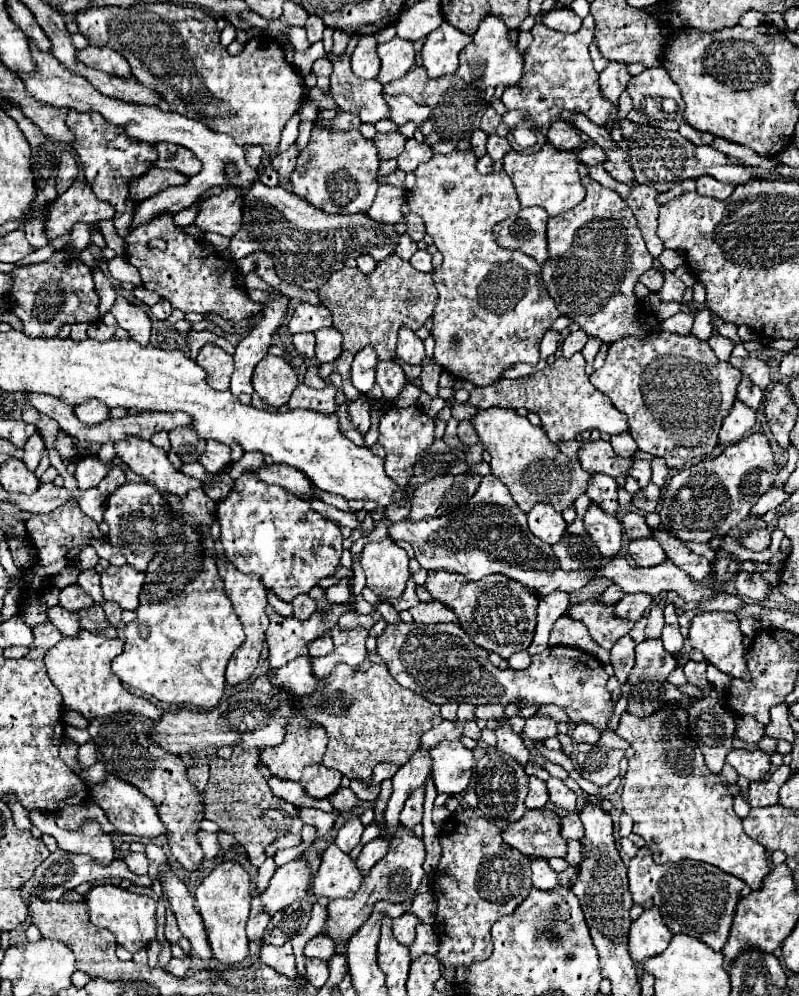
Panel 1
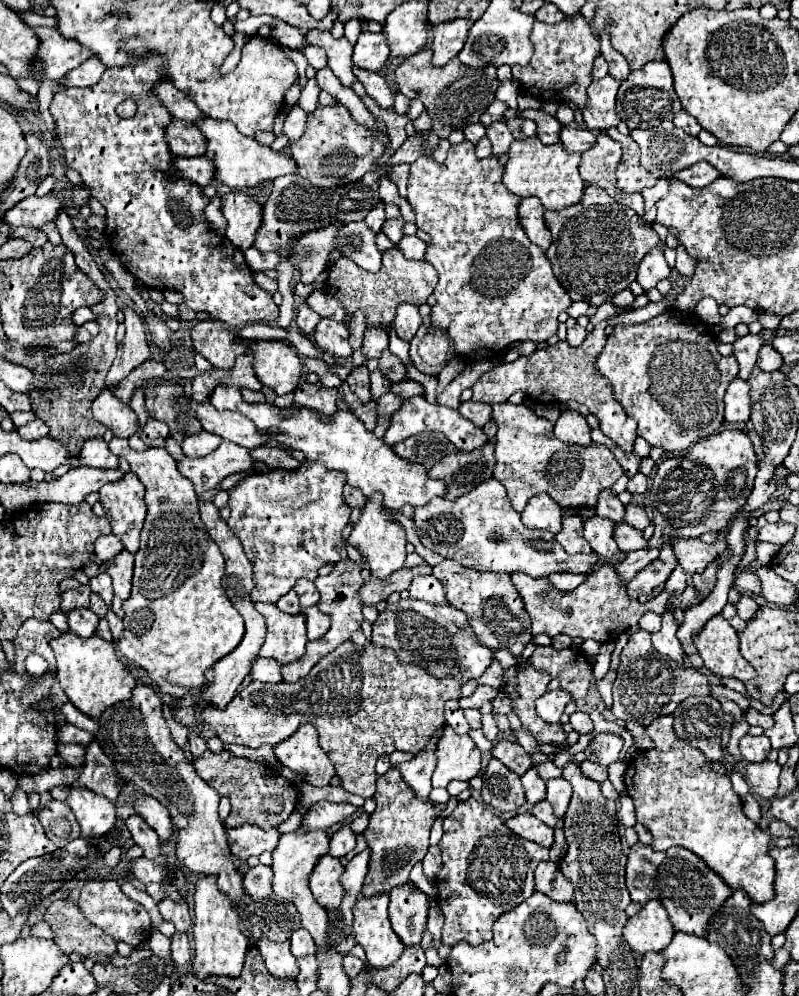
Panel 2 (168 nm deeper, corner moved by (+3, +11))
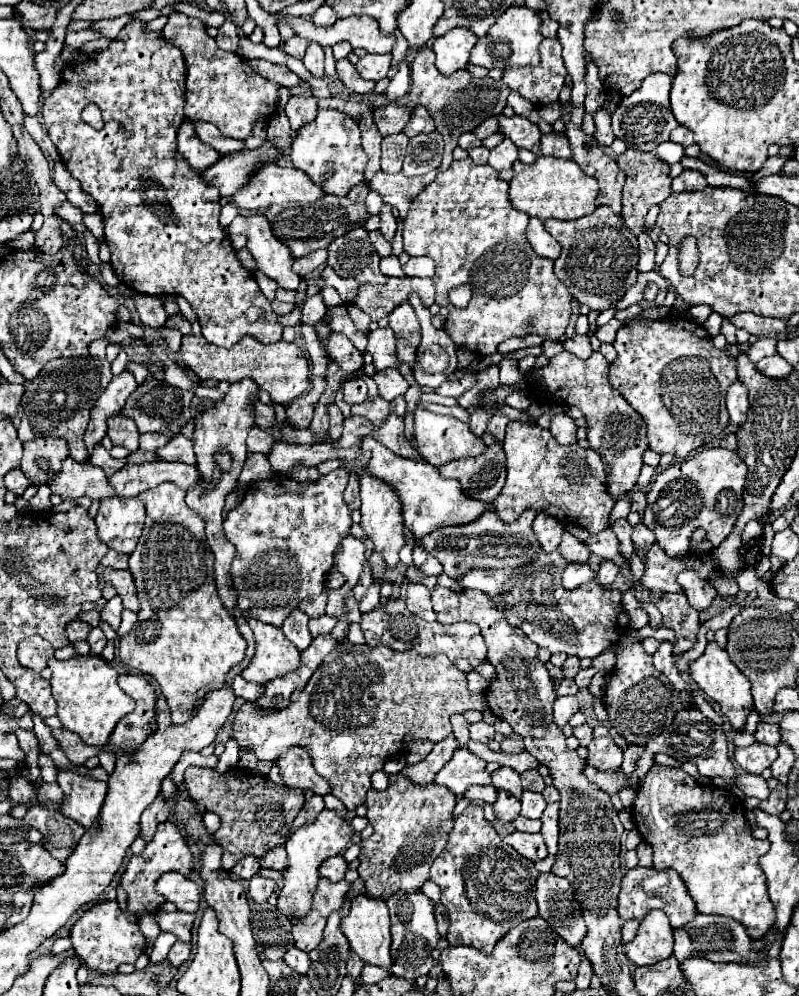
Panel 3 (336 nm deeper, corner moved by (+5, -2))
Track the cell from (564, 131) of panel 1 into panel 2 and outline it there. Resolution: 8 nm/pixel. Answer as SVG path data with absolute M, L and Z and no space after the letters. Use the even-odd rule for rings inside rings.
M528 108L528 110L518 112L516 116L518 118L528 118L528 120L536 122L536 126L538 126L538 138L540 138L542 144L556 144L560 140L560 128L562 128L562 124L554 116L546 114L544 110L530 110Z

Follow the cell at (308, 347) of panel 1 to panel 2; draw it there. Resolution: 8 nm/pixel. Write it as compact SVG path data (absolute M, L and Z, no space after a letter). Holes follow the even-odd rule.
M306 302L298 306L296 324L298 324L298 328L300 328L304 334L312 334L312 332L314 332L314 328L316 328L316 324L320 322L320 318L322 318L322 316L318 316L312 308L308 308L308 304L306 304Z

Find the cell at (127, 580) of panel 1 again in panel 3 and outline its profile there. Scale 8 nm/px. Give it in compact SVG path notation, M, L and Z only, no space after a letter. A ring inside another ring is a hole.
M106 567L102 577L112 583L112 587L114 587L114 589L118 591L118 595L122 597L122 603L124 603L126 609L130 609L130 611L138 611L138 609L140 609L140 603L138 603L138 599L136 599L134 579L132 579L132 573L130 573L128 569L120 571L120 569L110 569L110 567Z

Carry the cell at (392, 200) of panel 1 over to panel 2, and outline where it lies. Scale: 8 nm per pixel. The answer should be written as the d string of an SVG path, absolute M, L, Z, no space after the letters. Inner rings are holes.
M378 204L378 208L372 208L372 212L366 216L366 224L368 228L372 228L372 232L380 232L382 230L382 224L386 220L386 212L384 212L384 204Z

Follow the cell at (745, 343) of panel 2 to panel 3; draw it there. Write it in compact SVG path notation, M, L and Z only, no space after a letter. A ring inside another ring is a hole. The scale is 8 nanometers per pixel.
M762 337L754 345L750 345L750 349L746 351L746 357L752 363L758 363L760 359L764 359L768 355L774 355L774 353L776 353L776 339L774 337Z

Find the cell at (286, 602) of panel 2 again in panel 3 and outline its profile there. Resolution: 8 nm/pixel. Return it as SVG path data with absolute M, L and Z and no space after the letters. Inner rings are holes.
M294 609L290 617L286 617L286 621L282 623L282 631L300 651L304 651L312 641L312 635L308 631L308 617L298 609Z

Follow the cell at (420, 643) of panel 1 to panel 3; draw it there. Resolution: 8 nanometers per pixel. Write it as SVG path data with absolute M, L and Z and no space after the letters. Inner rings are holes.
M390 599L388 605L378 605L374 611L368 611L362 615L360 627L366 637L366 645L386 645L396 653L402 651L412 651L418 655L446 655L456 669L462 673L474 671L478 665L484 663L486 659L486 645L480 635L478 625L474 623L454 623L454 625L442 625L438 621L426 623L420 617L414 617L408 609L406 603L400 599Z

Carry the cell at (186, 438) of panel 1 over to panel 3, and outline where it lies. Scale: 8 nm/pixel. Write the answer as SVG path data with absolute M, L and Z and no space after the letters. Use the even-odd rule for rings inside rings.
M148 375L148 379L128 397L122 415L134 419L140 433L162 433L164 437L172 439L180 435L182 427L192 419L192 409L190 409L192 395L194 395L192 391L172 387L170 383L160 381L154 375Z

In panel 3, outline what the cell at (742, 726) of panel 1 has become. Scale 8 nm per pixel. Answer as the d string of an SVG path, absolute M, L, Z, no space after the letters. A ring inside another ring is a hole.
M758 723L758 729L754 733L756 741L758 743L764 743L764 745L776 745L780 741L780 729L778 725L772 725L772 723Z

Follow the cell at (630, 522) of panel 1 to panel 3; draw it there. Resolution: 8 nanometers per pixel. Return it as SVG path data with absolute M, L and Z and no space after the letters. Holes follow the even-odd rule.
M638 523L638 525L634 525L634 529L632 529L632 541L634 541L634 545L638 547L638 549L648 549L648 547L652 547L654 545L654 533L646 527L646 525L642 525L642 523Z

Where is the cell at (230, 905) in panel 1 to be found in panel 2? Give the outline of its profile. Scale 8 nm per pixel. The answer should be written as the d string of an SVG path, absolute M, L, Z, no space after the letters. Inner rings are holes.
M204 876L196 884L194 892L194 960L192 960L192 974L198 980L206 980L210 976L228 976L238 978L244 966L248 942L244 934L238 928L236 908L232 908L232 902L228 902L228 896L224 896L218 890L216 876Z

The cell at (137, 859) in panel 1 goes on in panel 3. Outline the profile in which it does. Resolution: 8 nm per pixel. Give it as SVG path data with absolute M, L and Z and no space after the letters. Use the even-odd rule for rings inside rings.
M164 873L156 881L156 889L162 897L166 897L166 901L174 903L180 911L194 913L198 909L200 887L182 873Z

